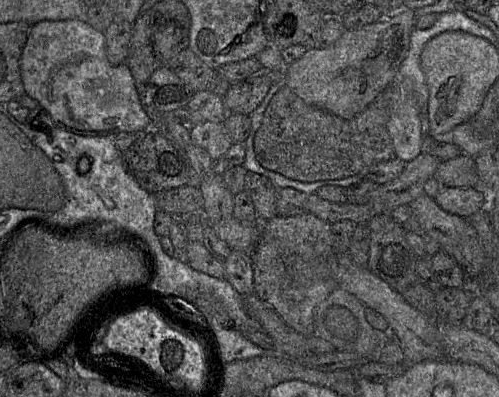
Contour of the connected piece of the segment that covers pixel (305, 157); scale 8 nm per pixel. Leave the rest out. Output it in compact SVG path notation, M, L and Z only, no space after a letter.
M283 86L273 96L254 140L255 155L260 165L275 173L300 182L335 180L360 174L371 166L396 158L387 130L391 87L387 87L363 112L352 119L340 118L324 109L305 103L289 87Z

